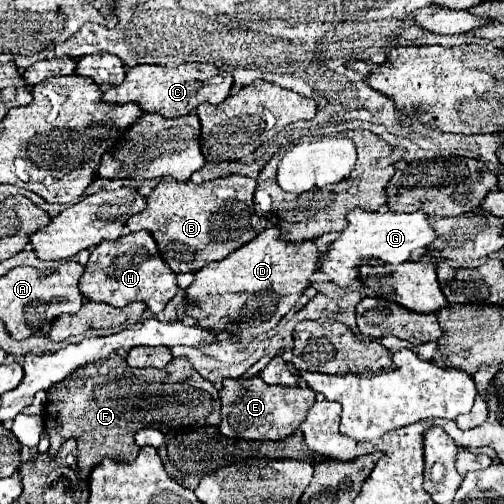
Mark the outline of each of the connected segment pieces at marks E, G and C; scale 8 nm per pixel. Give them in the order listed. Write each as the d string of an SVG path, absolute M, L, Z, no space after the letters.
M260 377L254 379L224 379L220 391L222 399L222 423L220 433L234 439L258 439L280 441L290 437L308 415L308 407L314 405L316 393L310 387L270 387Z
M356 207L346 215L348 227L340 233L340 237L328 245L326 255L322 255L322 263L318 265L334 283L346 287L356 279L358 265L368 263L370 259L382 259L384 263L402 263L420 257L428 243L432 243L438 235L432 229L432 217L424 211L414 213L394 213L390 209L380 211L362 211Z
M184 63L180 67L162 67L162 65L136 65L126 71L126 77L116 87L104 87L102 97L108 103L140 103L146 113L162 113L164 117L180 117L192 113L200 103L222 103L230 97L232 75L210 63Z

